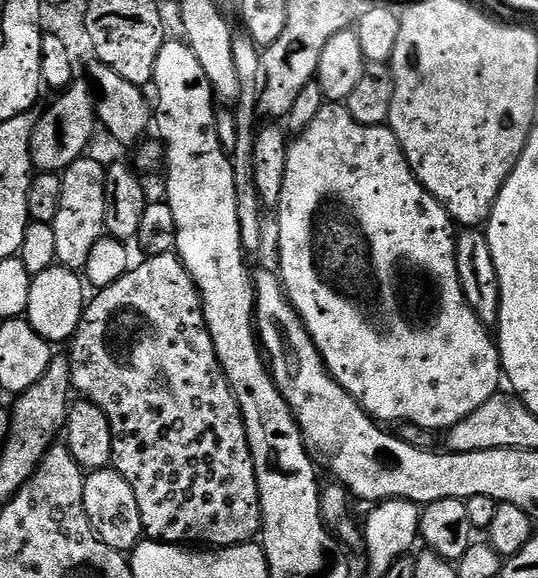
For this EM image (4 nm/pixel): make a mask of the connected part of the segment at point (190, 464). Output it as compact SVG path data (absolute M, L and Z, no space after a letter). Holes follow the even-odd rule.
M175 251L161 256L149 256L141 259L141 264L129 267L118 282L99 289L96 297L89 299L86 311L76 335L70 341L70 363L72 365L72 382L77 393L83 394L92 403L97 404L108 415L112 424L112 458L111 463L120 472L122 478L134 490L141 515L143 535L149 540L158 540L161 544L179 544L181 546L211 546L229 548L235 544L247 544L260 536L260 495L258 482L252 465L252 448L248 445L248 435L244 429L244 415L240 412L240 401L232 393L222 366L216 357L214 342L208 333L204 321L204 307L200 301L200 291L190 278ZM184 316L192 316L188 325L183 324Z

